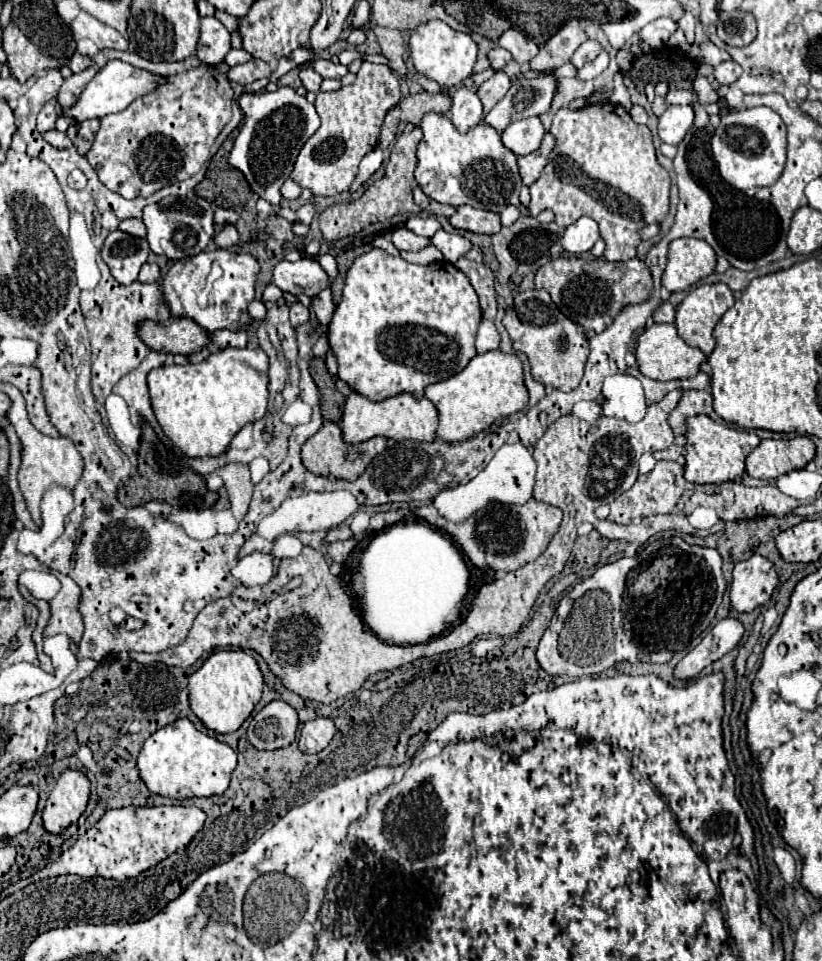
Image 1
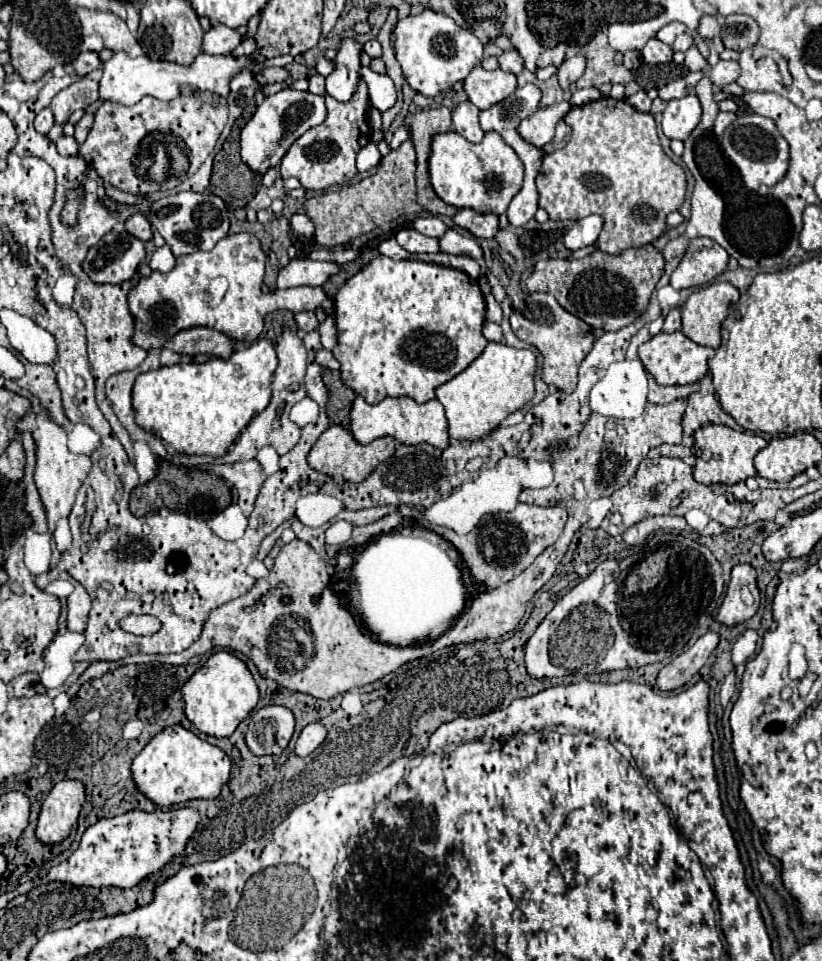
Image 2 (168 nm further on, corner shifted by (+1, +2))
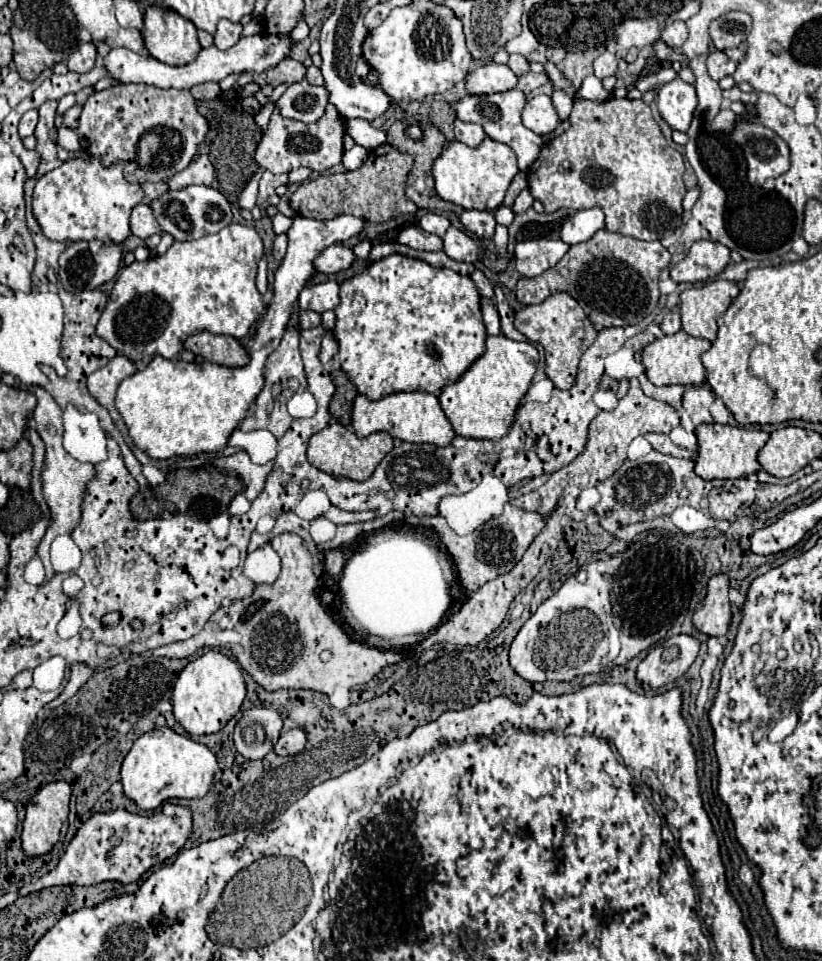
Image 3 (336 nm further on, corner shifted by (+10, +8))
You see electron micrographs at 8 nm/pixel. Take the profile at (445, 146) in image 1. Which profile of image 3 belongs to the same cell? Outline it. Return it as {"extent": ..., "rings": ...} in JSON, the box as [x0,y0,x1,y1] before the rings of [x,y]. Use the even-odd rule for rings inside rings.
{"extent":[433,137,519,211],"rings":[[[489,137],[485,139],[485,143],[481,143],[479,149],[471,149],[459,141],[453,141],[447,145],[447,149],[433,165],[435,189],[439,197],[455,205],[461,205],[465,209],[479,209],[479,211],[497,209],[503,203],[503,197],[517,173],[519,167],[513,149]]]}

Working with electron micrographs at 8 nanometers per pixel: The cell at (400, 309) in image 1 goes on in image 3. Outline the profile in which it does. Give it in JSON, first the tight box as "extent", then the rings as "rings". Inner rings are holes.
{"extent":[333,255,485,401],"rings":[[[389,255],[381,261],[371,263],[361,275],[355,275],[353,279],[345,281],[341,285],[341,303],[337,305],[335,313],[337,313],[337,325],[333,329],[335,339],[339,343],[339,353],[335,355],[335,361],[341,363],[341,369],[349,375],[349,379],[355,383],[357,391],[361,395],[365,395],[371,401],[379,401],[391,393],[399,393],[399,391],[427,391],[433,395],[439,395],[443,387],[459,381],[459,377],[485,353],[485,325],[481,319],[481,307],[479,307],[479,299],[477,297],[477,287],[469,277],[461,277],[459,273],[451,271],[451,269],[441,269],[441,267],[431,267],[429,263],[423,263],[419,259],[411,259],[405,255]]]}

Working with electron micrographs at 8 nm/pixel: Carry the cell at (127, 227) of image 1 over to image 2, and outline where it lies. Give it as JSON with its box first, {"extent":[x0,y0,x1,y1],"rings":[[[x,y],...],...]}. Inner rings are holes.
{"extent":[124,213,152,243],"rings":[[[140,213],[132,215],[132,217],[130,217],[130,219],[128,219],[126,223],[124,223],[124,227],[126,227],[126,231],[128,231],[130,235],[134,235],[134,237],[142,239],[144,243],[152,239],[152,231],[150,231],[150,223],[148,223],[148,219],[146,219],[144,215],[140,215]]]}

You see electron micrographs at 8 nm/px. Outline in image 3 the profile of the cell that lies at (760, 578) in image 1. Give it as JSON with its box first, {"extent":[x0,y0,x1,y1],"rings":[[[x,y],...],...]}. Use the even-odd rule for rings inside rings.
{"extent":[693,575,731,637],"rings":[[[715,575],[707,583],[707,595],[703,605],[693,613],[693,625],[699,633],[709,637],[721,637],[727,633],[731,623],[731,605],[729,605],[729,577]]]}

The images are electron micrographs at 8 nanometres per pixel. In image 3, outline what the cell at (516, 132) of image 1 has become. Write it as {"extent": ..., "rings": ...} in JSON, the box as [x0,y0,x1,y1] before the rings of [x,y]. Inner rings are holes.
{"extent":[523,95,561,135],"rings":[[[537,95],[525,103],[523,109],[523,123],[537,135],[551,133],[561,125],[557,109],[549,95]]]}

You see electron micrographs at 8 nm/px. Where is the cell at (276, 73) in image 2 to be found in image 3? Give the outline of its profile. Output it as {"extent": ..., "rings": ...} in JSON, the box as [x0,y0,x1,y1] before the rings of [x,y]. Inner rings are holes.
{"extent":[255,57,307,85],"rings":[[[291,57],[283,59],[277,67],[255,73],[255,83],[257,85],[279,85],[279,83],[301,83],[307,75],[307,67],[301,61],[295,61]]]}

